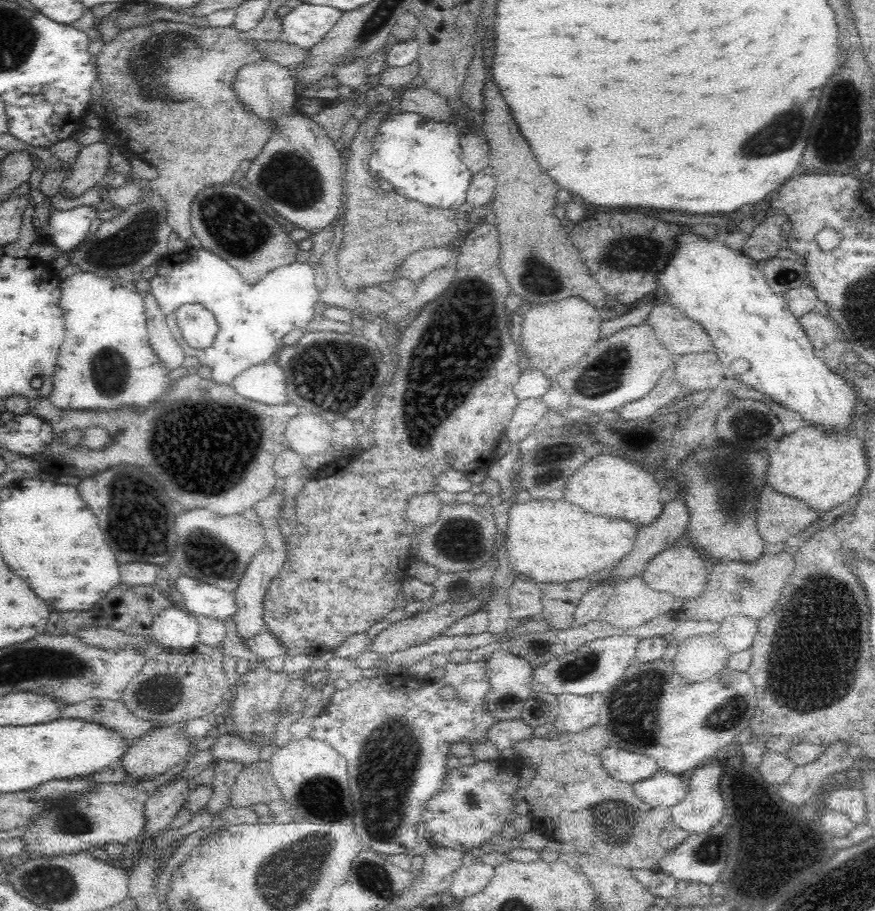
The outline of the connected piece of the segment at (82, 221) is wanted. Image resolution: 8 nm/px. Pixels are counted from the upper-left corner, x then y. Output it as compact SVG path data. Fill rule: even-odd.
M78 206L72 210L54 210L44 225L46 238L51 245L63 252L74 250L89 233L92 220L100 218L99 212L90 206Z

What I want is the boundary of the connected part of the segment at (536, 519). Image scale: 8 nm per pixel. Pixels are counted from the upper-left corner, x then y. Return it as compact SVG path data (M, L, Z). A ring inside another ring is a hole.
M532 500L514 504L507 520L506 552L508 564L518 576L546 585L553 582L570 582L588 577L592 572L604 570L622 560L631 550L639 531L638 525L628 520L592 516L582 512L580 506L572 506L566 500Z

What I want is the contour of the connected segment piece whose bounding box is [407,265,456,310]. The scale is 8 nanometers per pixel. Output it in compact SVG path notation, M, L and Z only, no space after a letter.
M453 265L430 272L417 283L414 296L407 303L408 306L412 310L421 310L454 283L455 275Z

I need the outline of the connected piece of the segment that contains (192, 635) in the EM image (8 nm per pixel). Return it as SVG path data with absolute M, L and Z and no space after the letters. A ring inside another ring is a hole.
M176 606L162 610L154 616L152 637L165 648L190 649L198 643L200 625L194 614L183 611Z

